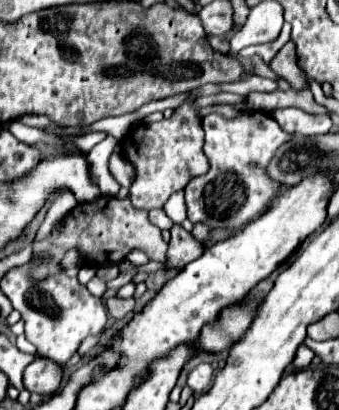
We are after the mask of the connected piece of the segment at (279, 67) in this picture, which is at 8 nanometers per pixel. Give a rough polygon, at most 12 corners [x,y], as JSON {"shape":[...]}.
{"shape":[[285,43],[269,67],[291,89],[309,89],[295,45]]}

